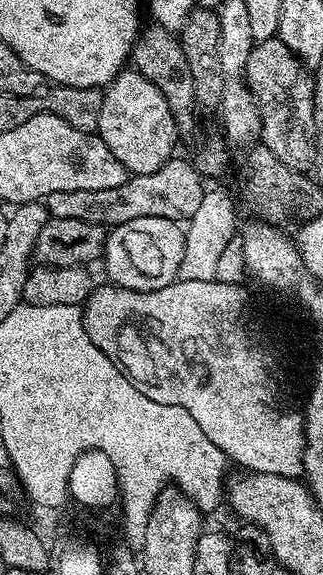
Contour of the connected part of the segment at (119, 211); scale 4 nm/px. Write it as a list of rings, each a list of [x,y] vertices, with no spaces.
[[[174,157],[167,160],[162,167],[155,169],[155,173],[143,173],[142,175],[130,175],[129,180],[123,185],[115,185],[115,189],[83,189],[82,191],[64,191],[63,193],[51,193],[46,195],[43,202],[45,210],[52,218],[75,217],[79,221],[99,223],[106,228],[116,228],[127,221],[135,221],[135,217],[163,217],[174,221],[188,221],[202,204],[207,190],[203,182],[203,176],[192,162]]]

